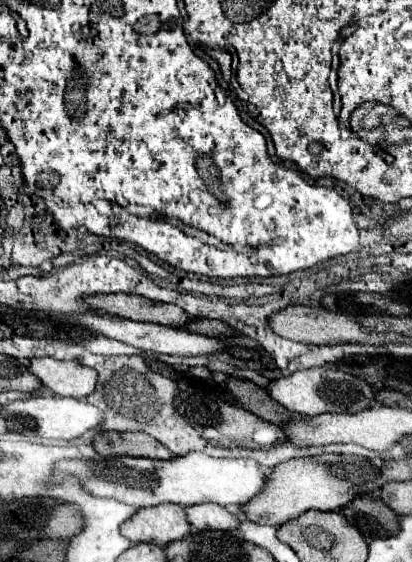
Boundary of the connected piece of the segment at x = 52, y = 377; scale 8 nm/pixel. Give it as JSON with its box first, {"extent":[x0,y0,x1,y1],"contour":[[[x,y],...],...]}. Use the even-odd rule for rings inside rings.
{"extent":[29,357,97,399],"contour":[[[35,357],[29,361],[33,373],[45,387],[63,397],[83,399],[95,391],[97,373],[79,361],[59,361],[51,357]]]}

